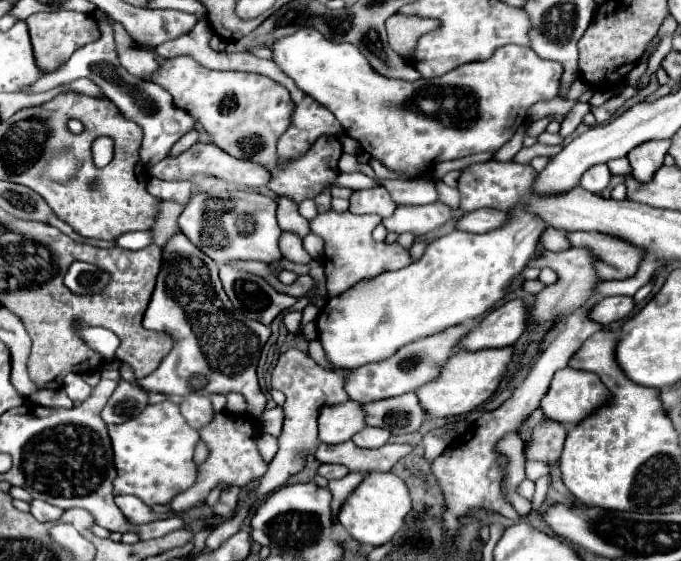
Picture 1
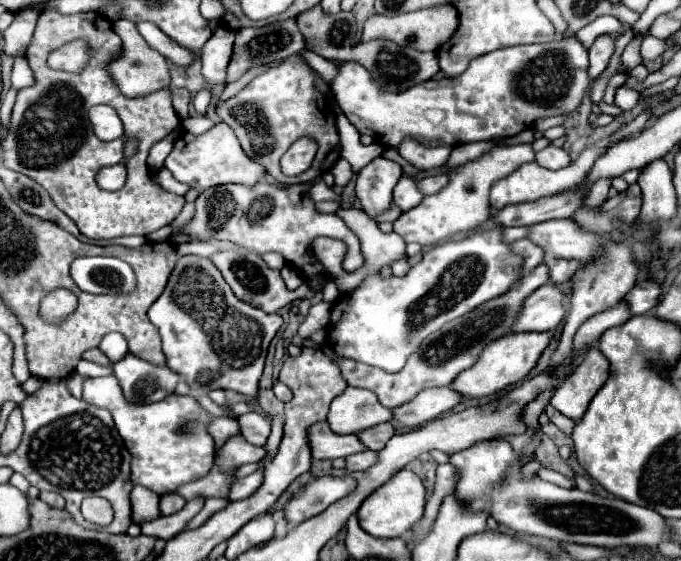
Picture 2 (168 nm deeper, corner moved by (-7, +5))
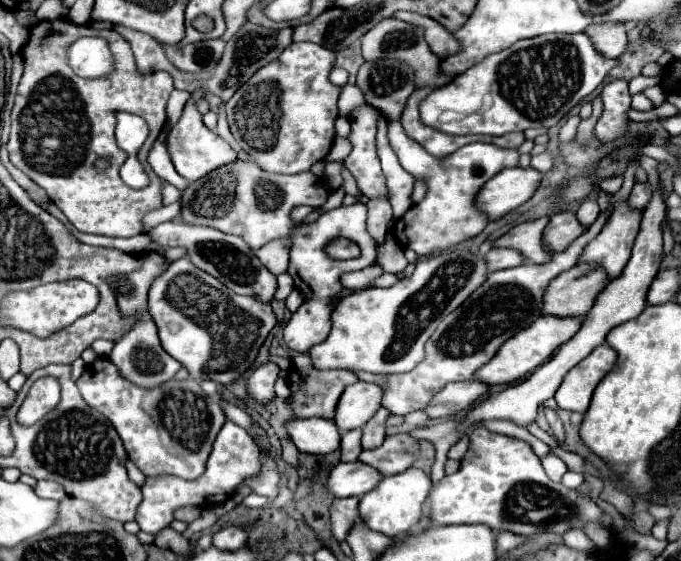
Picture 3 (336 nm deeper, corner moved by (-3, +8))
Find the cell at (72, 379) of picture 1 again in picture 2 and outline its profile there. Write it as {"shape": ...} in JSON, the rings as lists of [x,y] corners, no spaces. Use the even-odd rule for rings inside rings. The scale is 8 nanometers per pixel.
{"shape":[[[115,376],[85,378],[83,398],[95,396],[93,404],[107,408],[115,420],[115,426],[131,454],[131,482],[141,484],[159,496],[175,492],[179,486],[203,478],[213,466],[215,442],[209,436],[205,424],[209,414],[191,398],[169,394],[155,404],[129,404],[123,398],[121,386]]]}

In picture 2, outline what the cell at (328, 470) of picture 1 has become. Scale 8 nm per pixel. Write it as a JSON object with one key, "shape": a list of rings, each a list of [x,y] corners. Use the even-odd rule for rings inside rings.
{"shape":[[[365,450],[361,454],[351,454],[345,458],[345,468],[351,472],[357,472],[357,470],[369,468],[369,464],[373,464],[373,460],[377,460],[377,452],[373,452],[373,450]]]}

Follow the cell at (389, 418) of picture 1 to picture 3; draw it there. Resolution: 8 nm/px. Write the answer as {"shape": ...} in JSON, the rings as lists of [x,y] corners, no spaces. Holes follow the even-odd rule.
{"shape":[[[481,381],[449,383],[449,385],[445,385],[445,389],[441,389],[441,393],[437,393],[437,397],[433,397],[433,401],[427,405],[425,413],[429,413],[431,419],[457,415],[457,413],[465,411],[467,407],[471,407],[473,403],[477,403],[487,393],[487,389],[489,389],[489,385],[481,383]]]}

